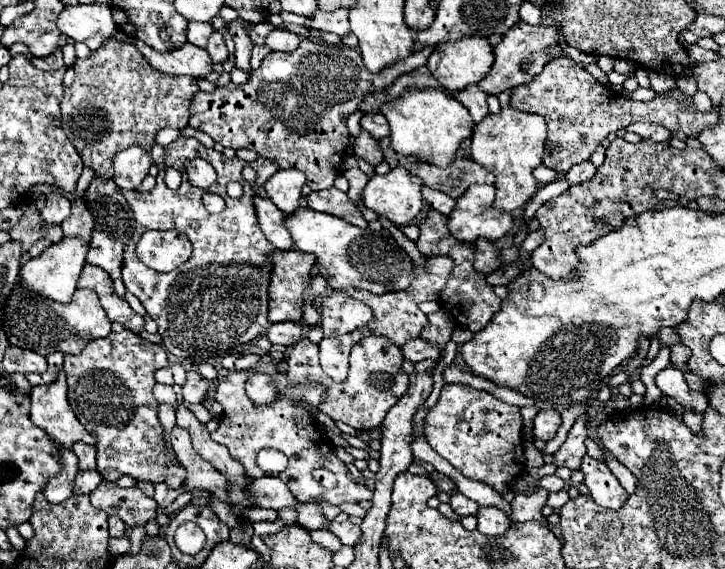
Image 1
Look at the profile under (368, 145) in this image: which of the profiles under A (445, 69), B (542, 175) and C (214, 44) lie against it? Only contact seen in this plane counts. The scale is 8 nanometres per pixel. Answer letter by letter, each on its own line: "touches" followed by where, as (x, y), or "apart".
A: apart
B: apart
C: apart

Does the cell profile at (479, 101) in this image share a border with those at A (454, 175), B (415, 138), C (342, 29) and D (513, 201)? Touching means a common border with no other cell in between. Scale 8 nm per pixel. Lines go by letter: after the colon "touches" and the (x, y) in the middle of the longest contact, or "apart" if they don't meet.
A: apart
B: touches (464, 107)
C: apart
D: touches (481, 119)

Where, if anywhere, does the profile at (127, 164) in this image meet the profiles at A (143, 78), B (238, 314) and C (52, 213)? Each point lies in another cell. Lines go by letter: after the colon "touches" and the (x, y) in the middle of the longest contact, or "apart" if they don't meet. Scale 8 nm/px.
A: touches (125, 149)
B: touches (129, 189)
C: apart

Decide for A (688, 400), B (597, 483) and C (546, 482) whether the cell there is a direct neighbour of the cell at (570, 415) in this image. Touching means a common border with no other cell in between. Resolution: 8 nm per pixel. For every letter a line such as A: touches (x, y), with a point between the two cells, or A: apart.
A: apart
B: apart
C: apart

